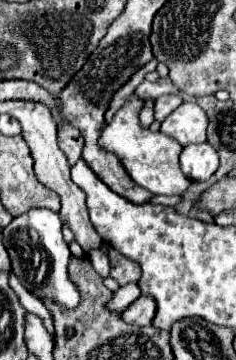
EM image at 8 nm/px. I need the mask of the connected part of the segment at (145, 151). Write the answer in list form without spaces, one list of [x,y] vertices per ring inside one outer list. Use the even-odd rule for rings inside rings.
[[[136,94],[128,96],[122,108],[114,114],[112,122],[108,122],[102,128],[98,144],[100,148],[112,152],[122,162],[122,166],[138,186],[150,190],[152,194],[168,194],[168,196],[182,194],[190,186],[190,180],[180,172],[178,166],[178,156],[182,152],[182,146],[174,138],[162,132],[152,132],[150,128],[144,128],[138,118],[140,110],[142,110],[142,98],[138,98]]]

